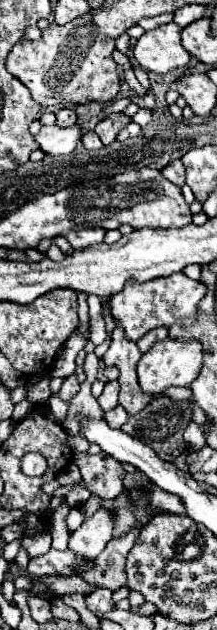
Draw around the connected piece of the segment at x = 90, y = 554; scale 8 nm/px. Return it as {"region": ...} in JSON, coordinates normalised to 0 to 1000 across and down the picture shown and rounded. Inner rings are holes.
{"region":[[[452,808],[433,821],[387,827],[323,846],[313,871],[369,881],[387,890],[433,890],[516,852],[516,817],[488,808]]]}

